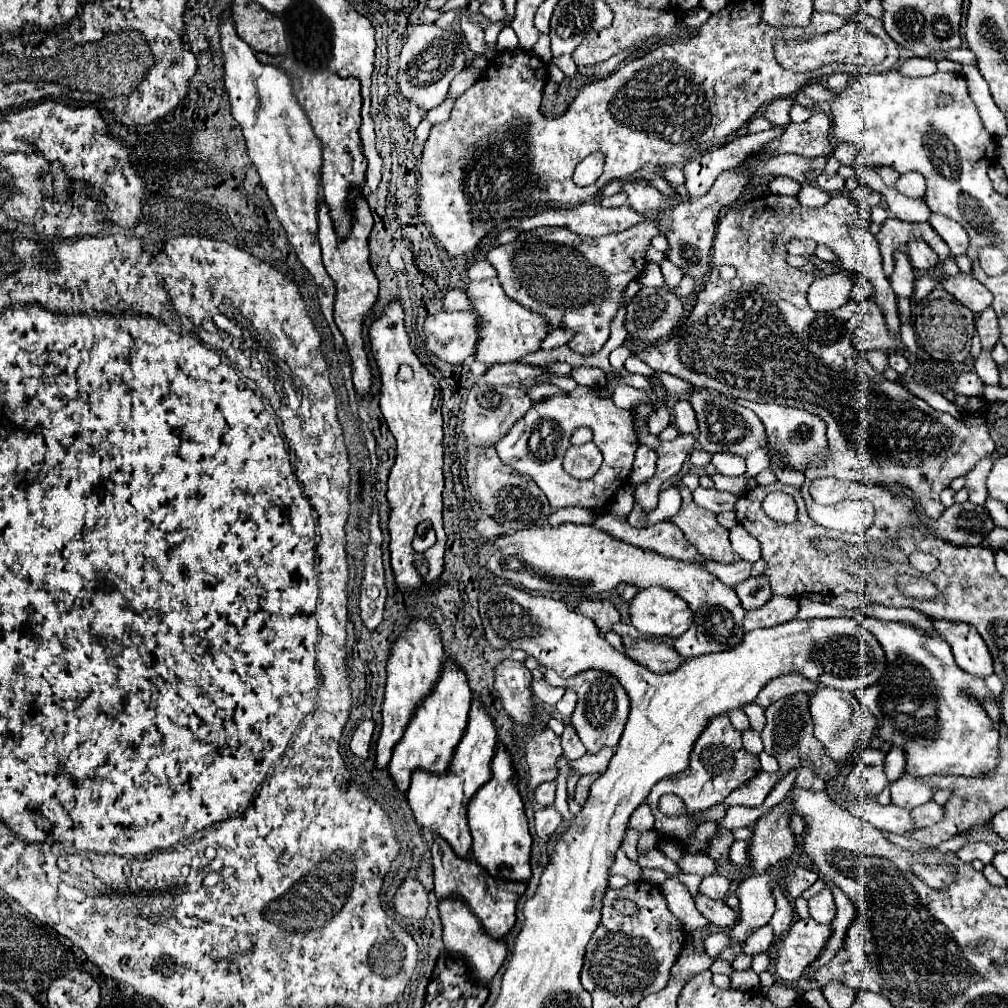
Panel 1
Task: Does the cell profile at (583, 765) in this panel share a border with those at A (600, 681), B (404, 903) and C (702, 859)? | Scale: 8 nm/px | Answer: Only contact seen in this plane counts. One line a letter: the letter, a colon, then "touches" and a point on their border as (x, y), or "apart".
A: touches (594, 752)
B: apart
C: apart

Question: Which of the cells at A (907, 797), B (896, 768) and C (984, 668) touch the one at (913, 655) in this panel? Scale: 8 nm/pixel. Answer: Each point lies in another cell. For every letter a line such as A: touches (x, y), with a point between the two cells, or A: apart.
A: touches (913, 775)
B: touches (904, 758)
C: touches (955, 659)

